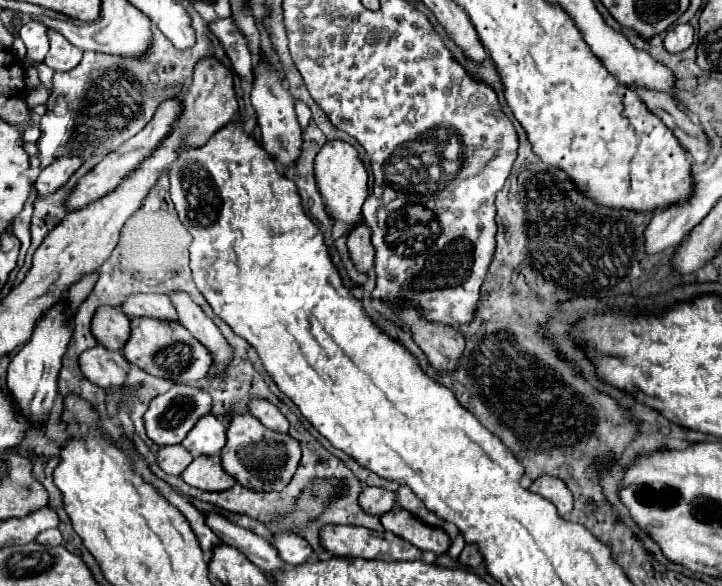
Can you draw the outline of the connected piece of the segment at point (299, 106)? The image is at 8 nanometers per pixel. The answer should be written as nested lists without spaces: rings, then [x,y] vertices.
[[[296,101],[296,116],[303,130],[308,126],[310,120],[312,119],[310,109],[308,109],[308,107],[306,107],[302,101]]]

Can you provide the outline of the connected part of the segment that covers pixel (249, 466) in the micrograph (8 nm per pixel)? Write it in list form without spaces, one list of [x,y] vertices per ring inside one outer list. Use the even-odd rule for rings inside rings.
[[[244,413],[232,417],[226,431],[226,445],[220,451],[220,459],[224,471],[230,473],[240,485],[264,491],[282,491],[296,471],[296,465],[300,461],[300,447],[290,435],[268,431],[256,417]]]

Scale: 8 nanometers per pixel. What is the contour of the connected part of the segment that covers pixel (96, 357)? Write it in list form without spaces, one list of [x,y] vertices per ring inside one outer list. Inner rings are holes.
[[[96,345],[84,351],[78,363],[80,363],[80,371],[84,373],[84,377],[102,389],[124,385],[128,361],[122,357],[122,353],[108,351],[106,347]]]

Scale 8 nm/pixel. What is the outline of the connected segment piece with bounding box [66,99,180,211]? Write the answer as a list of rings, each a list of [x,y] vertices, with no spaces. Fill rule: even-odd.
[[[170,99],[168,103],[162,103],[158,109],[156,109],[156,115],[152,117],[152,121],[138,133],[134,135],[132,139],[128,139],[120,149],[108,153],[92,171],[88,171],[84,177],[78,179],[76,187],[70,191],[68,199],[66,199],[66,207],[68,211],[76,211],[76,209],[82,209],[86,207],[88,203],[100,199],[102,195],[106,195],[106,191],[112,191],[112,187],[116,187],[116,183],[120,183],[120,179],[124,179],[124,175],[128,175],[140,161],[144,161],[152,151],[154,147],[158,147],[162,143],[162,139],[168,135],[168,131],[172,129],[172,123],[178,119],[178,99]]]

